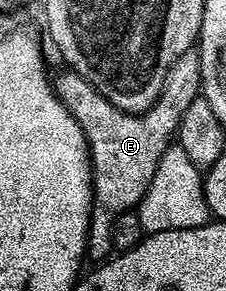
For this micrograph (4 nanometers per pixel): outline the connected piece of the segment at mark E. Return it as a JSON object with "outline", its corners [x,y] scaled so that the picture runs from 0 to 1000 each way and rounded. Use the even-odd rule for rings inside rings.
{"outline":[[[850,165],[761,230],[735,261],[726,299],[686,340],[677,368],[606,409],[531,405],[531,378],[460,340],[350,251],[288,244],[235,268],[230,289],[257,337],[354,423],[398,509],[398,584],[416,595],[416,708],[398,715],[398,777],[381,811],[381,866],[394,893],[447,904],[509,866],[496,828],[500,770],[549,729],[588,722],[646,663],[695,595],[695,567],[735,512],[774,481],[814,381],[845,364],[894,313],[894,220],[872,165]]]}

